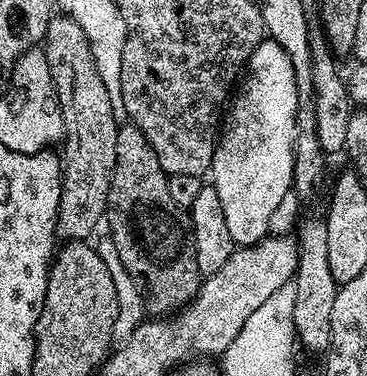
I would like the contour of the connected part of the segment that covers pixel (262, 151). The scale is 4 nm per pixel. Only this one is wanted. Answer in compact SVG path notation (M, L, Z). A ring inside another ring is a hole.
M263 38L246 63L244 78L229 104L224 130L214 148L212 185L220 193L228 233L238 247L252 247L267 238L278 206L285 201L286 194L291 194L297 112L296 73L292 63L276 41Z

